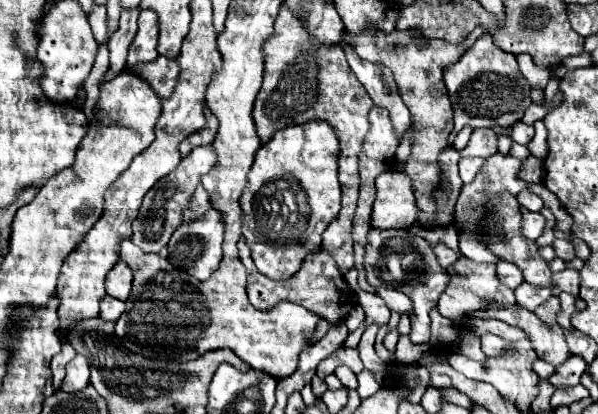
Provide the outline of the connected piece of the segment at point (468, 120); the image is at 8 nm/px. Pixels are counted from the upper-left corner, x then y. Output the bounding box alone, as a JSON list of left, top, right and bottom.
[443,33,531,147]

